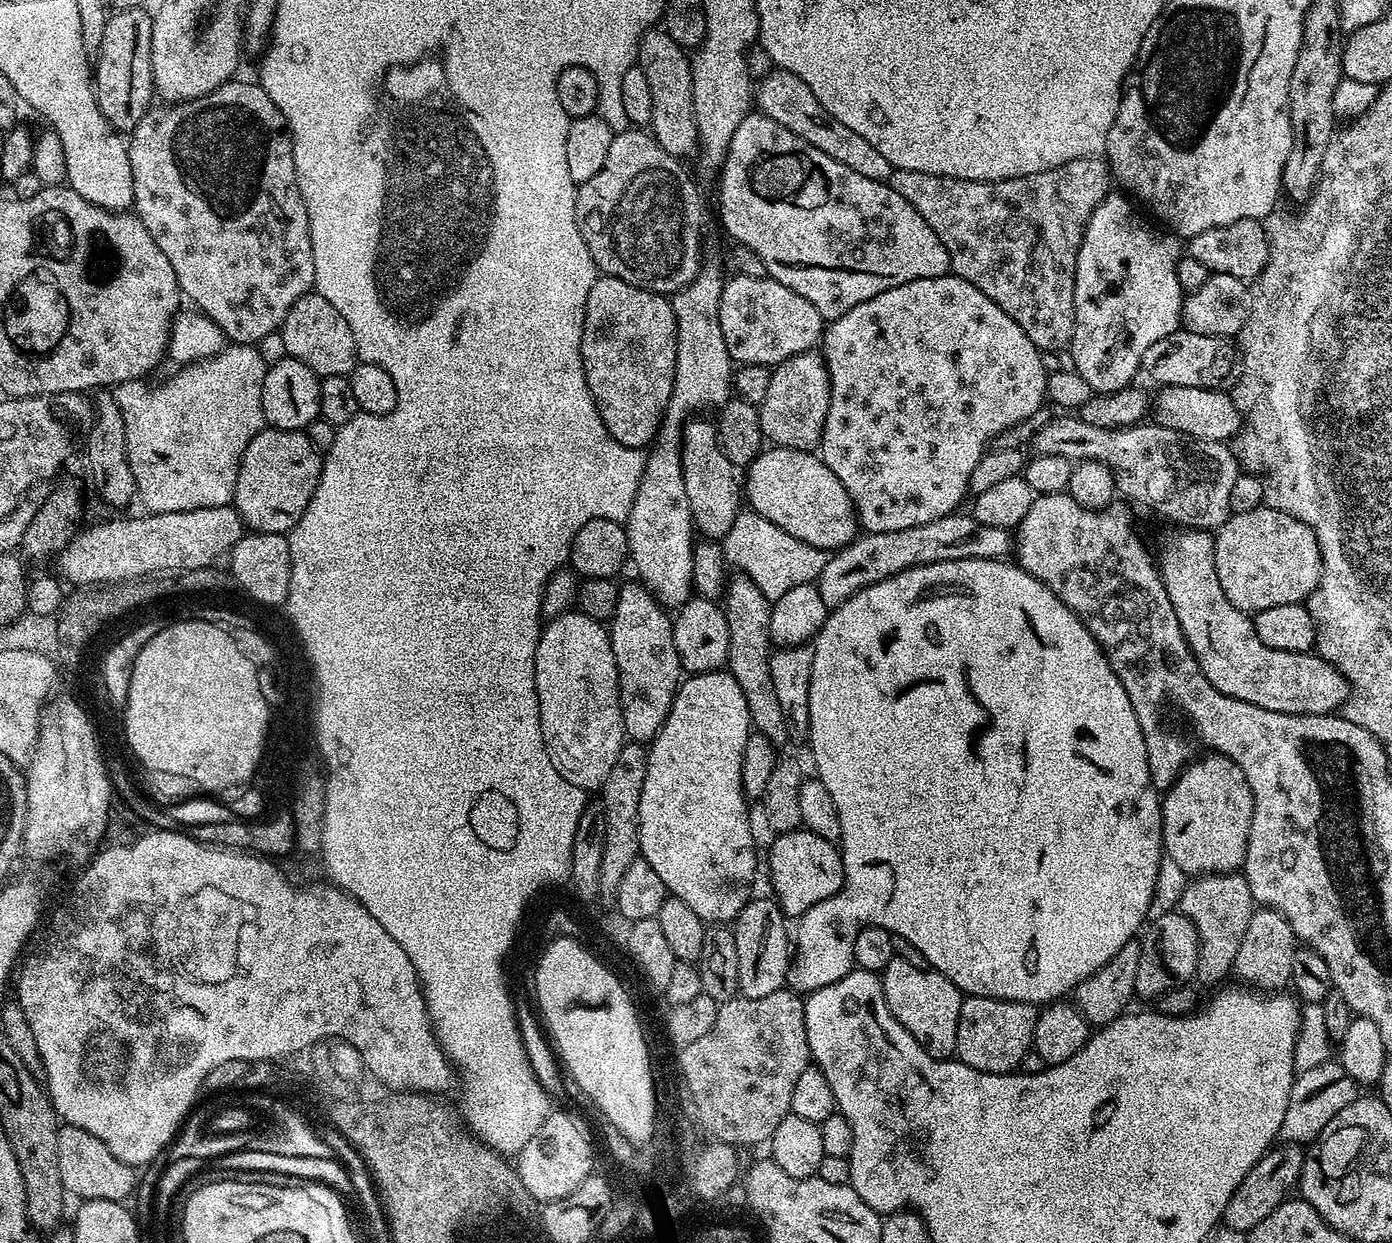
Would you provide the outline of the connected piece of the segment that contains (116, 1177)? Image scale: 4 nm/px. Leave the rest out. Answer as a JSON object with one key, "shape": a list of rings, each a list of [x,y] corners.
{"shape":[[[60,1124],[58,1130],[58,1174],[62,1174],[62,1186],[69,1197],[77,1196],[77,1201],[115,1200],[124,1202],[133,1195],[138,1183],[138,1172],[133,1165],[122,1162],[110,1154],[110,1146],[94,1134],[86,1134],[73,1124]]]}

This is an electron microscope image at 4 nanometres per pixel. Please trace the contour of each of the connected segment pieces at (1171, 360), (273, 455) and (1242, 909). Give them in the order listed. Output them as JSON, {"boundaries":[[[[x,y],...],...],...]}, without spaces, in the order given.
{"boundaries":[[[[1178,330],[1158,338],[1146,354],[1142,354],[1140,363],[1143,375],[1148,375],[1156,386],[1198,386],[1199,388],[1227,389],[1228,383],[1238,376],[1238,348],[1227,336],[1194,334]]],[[[265,426],[248,443],[246,454],[242,454],[242,462],[232,495],[232,504],[236,513],[242,517],[245,525],[251,531],[287,534],[302,518],[306,506],[310,506],[310,498],[314,498],[314,490],[320,485],[320,475],[323,469],[324,462],[321,453],[312,444],[307,431],[291,432],[290,430]]],[[[1239,871],[1209,872],[1189,879],[1188,885],[1180,892],[1178,910],[1198,930],[1198,966],[1195,979],[1204,984],[1219,985],[1234,969],[1234,958],[1238,958],[1238,946],[1246,935],[1246,926],[1254,911],[1254,901],[1248,885],[1249,877],[1240,876]]]]}

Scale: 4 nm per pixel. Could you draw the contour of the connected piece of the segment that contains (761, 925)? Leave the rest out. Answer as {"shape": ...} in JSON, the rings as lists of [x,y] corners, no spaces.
{"shape":[[[772,898],[768,900],[749,899],[743,910],[736,916],[734,931],[738,942],[739,995],[746,998],[766,998],[766,994],[774,994],[774,990],[785,987],[790,963],[790,928],[787,928],[784,923],[786,923],[786,917],[780,911],[779,904]]]}

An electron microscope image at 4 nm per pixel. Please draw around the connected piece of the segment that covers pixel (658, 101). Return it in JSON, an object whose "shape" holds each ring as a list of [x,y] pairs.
{"shape":[[[653,26],[644,33],[636,46],[636,64],[646,74],[646,82],[650,85],[650,95],[654,97],[654,114],[650,125],[650,135],[666,150],[666,154],[677,158],[685,158],[697,151],[696,123],[692,117],[692,65],[689,53],[670,34],[666,34],[663,27]]]}

